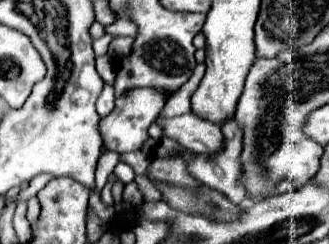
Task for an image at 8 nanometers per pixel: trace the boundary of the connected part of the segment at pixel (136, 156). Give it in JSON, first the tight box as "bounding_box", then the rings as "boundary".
{"bounding_box":[120,151,150,177],"boundary":[[[132,151],[132,153],[122,153],[120,155],[122,163],[128,163],[136,175],[144,175],[148,177],[148,167],[150,167],[150,159],[148,155],[140,153],[140,151]]]}

